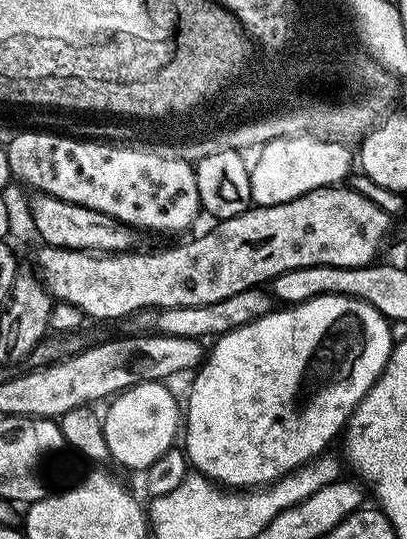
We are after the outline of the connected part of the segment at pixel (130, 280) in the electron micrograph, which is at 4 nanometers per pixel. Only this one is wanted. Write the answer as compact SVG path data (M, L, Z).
M347 185L318 187L288 203L257 206L241 212L232 219L217 221L213 230L201 238L192 238L181 246L168 246L165 250L152 250L149 254L121 252L101 254L90 250L71 250L41 245L36 254L35 269L44 287L58 302L69 302L89 318L124 318L149 308L165 306L201 306L218 304L226 296L255 290L261 284L271 283L282 272L307 266L371 266L377 261L376 253L388 234L390 216L374 200L366 200Z

